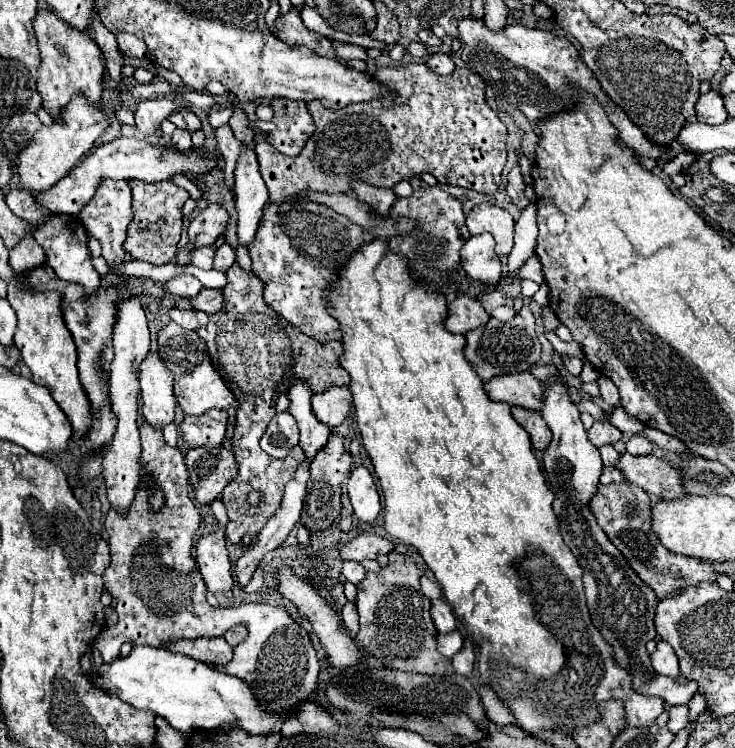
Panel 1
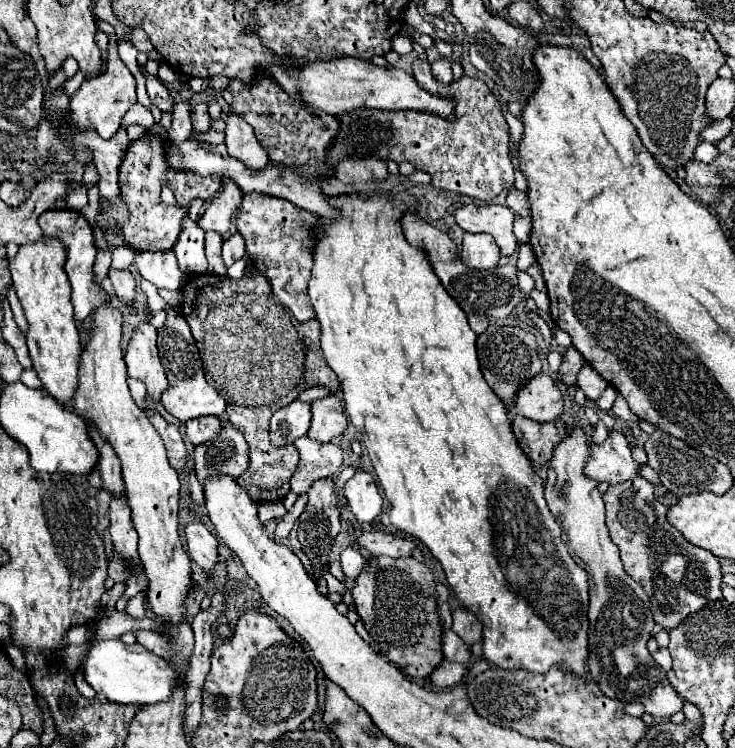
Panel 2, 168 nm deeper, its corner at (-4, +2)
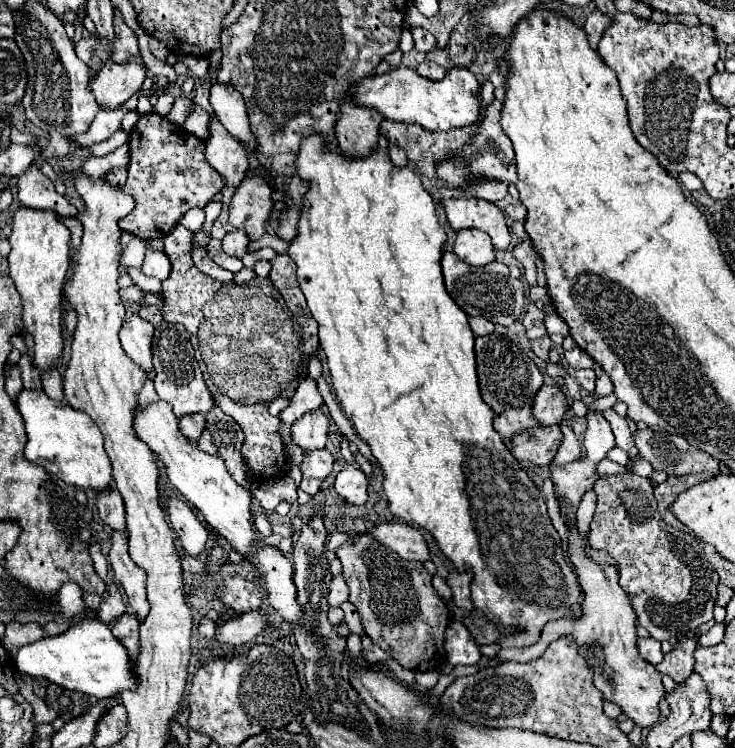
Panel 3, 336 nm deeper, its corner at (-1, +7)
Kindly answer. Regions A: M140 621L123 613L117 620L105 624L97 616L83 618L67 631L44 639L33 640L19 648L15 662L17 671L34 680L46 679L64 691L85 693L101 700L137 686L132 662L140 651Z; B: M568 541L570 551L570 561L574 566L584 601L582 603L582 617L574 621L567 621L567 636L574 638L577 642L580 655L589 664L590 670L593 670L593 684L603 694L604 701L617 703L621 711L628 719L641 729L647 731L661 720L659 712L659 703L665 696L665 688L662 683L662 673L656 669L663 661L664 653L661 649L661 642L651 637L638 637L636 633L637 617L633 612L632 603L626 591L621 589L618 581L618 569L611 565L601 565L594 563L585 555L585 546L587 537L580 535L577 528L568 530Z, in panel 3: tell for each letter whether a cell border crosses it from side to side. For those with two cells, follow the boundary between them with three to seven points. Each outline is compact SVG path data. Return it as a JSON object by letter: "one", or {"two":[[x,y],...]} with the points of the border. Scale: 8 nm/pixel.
{"A":{"two":[[108,624],[111,633],[120,642],[127,652],[128,658],[132,661]]},"B":{"two":[[638,637],[635,641],[636,650],[643,658],[655,666]]}}

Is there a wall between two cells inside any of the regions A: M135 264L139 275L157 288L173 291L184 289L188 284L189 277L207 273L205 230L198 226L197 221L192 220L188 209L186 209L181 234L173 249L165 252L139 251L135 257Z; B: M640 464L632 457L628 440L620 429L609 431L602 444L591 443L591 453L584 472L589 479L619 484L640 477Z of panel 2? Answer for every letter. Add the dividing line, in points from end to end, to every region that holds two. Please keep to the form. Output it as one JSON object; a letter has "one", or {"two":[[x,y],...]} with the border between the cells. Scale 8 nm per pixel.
{"A":{"two":[[173,248],[178,267],[189,276]]},"B":"one"}

